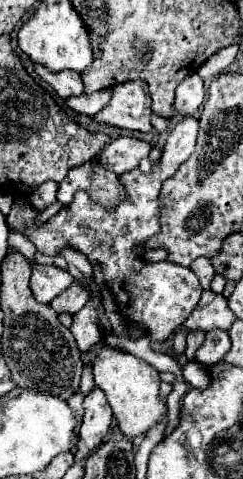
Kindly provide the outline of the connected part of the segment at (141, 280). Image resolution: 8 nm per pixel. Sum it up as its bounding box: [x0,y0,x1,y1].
[29,116,203,342]

